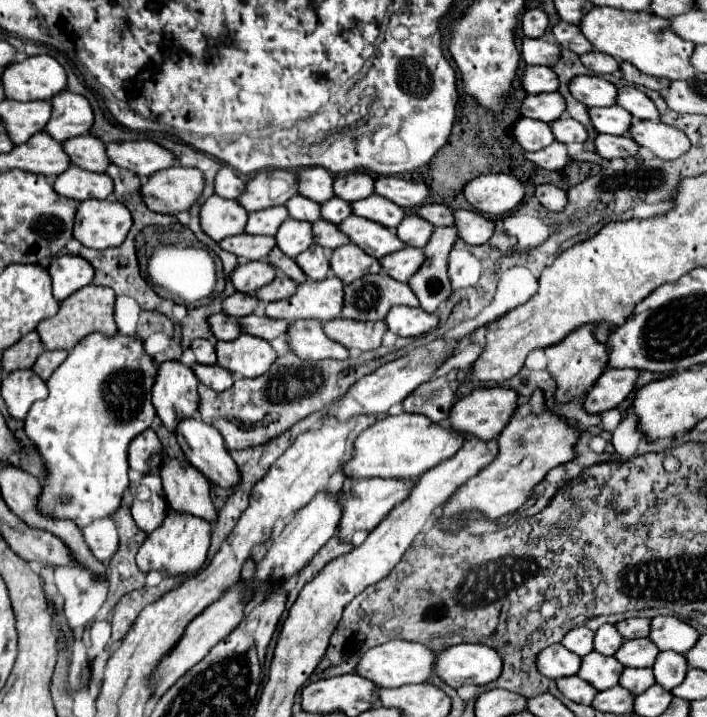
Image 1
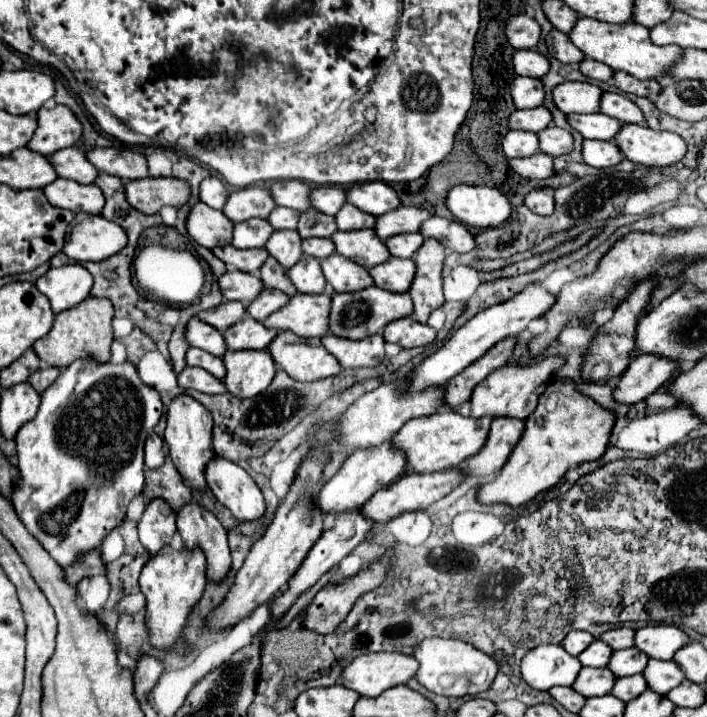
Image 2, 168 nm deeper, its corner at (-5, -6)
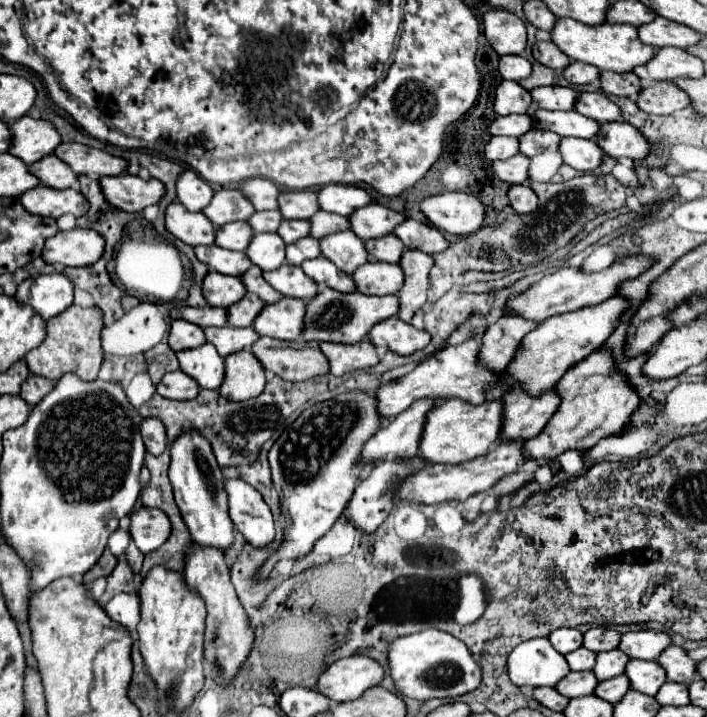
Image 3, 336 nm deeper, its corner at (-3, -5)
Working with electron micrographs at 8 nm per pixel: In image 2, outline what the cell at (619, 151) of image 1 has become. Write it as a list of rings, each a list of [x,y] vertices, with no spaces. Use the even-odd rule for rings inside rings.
[[[584,140],[582,154],[584,162],[594,168],[610,168],[624,160],[620,156],[620,148],[616,148],[614,142],[602,142],[602,140]]]

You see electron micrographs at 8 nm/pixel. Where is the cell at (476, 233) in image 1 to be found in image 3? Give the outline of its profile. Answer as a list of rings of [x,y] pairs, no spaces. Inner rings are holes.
[[[414,219],[402,221],[396,229],[394,235],[404,243],[406,249],[418,249],[422,253],[438,253],[448,247],[448,241],[442,237],[442,233],[436,227],[424,225]]]

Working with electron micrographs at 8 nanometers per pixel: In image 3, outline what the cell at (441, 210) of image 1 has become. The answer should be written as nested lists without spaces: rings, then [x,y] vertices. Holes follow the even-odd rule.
[[[370,203],[366,207],[360,207],[350,217],[350,229],[362,239],[376,239],[382,235],[388,235],[394,231],[398,223],[402,223],[406,217],[402,213],[396,213],[392,209],[386,209],[382,205]]]

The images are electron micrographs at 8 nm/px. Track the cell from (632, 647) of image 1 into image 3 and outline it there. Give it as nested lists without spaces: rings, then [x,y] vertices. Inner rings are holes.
[[[618,649],[606,651],[606,653],[598,653],[592,673],[596,675],[598,681],[604,681],[604,679],[616,677],[616,675],[622,675],[624,669],[626,669],[626,663],[628,663],[628,657]]]

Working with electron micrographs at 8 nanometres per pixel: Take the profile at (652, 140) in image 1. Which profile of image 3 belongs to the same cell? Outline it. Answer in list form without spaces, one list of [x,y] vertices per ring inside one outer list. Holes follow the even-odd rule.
[[[622,121],[602,123],[594,141],[604,151],[604,155],[614,157],[614,159],[630,157],[638,161],[638,159],[644,159],[650,149],[642,133],[630,127],[630,123],[622,123]]]

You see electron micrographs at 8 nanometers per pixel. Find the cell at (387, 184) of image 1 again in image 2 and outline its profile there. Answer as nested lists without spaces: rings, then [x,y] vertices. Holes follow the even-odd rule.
[[[384,182],[356,184],[346,190],[346,196],[348,196],[348,204],[372,216],[380,216],[382,212],[392,212],[400,206],[400,198],[396,190]]]

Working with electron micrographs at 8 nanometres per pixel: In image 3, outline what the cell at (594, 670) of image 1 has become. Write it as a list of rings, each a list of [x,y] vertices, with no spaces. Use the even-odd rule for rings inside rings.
[[[578,671],[578,673],[568,673],[562,681],[556,683],[556,689],[560,695],[574,699],[574,697],[584,697],[594,691],[598,685],[598,679],[594,677],[592,671]]]

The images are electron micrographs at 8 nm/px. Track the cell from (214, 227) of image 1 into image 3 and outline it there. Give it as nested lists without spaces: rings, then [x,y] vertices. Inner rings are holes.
[[[170,203],[166,207],[164,225],[170,235],[184,241],[186,245],[212,245],[216,227],[204,217],[204,213],[190,213],[180,203]]]

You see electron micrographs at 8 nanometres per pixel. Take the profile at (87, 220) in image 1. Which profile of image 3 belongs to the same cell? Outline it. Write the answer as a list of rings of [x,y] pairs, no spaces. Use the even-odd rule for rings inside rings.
[[[90,229],[62,231],[50,237],[42,249],[42,259],[48,265],[86,267],[102,257],[104,239]]]

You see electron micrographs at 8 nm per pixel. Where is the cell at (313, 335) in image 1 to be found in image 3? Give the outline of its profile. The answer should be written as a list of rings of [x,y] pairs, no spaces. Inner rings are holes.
[[[260,337],[252,345],[252,353],[266,371],[286,381],[306,381],[328,373],[328,359],[316,343],[290,347],[286,341]]]

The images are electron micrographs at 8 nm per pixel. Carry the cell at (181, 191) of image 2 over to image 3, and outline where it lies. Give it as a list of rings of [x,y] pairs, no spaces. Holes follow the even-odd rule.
[[[130,173],[116,177],[98,177],[98,181],[104,199],[122,211],[142,211],[148,205],[156,205],[164,195],[162,181],[140,179]]]

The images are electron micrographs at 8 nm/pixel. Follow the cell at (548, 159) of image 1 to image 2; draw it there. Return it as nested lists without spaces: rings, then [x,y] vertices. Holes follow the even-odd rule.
[[[544,152],[528,156],[528,158],[514,158],[510,160],[510,168],[524,178],[550,178],[554,176],[554,156]]]

